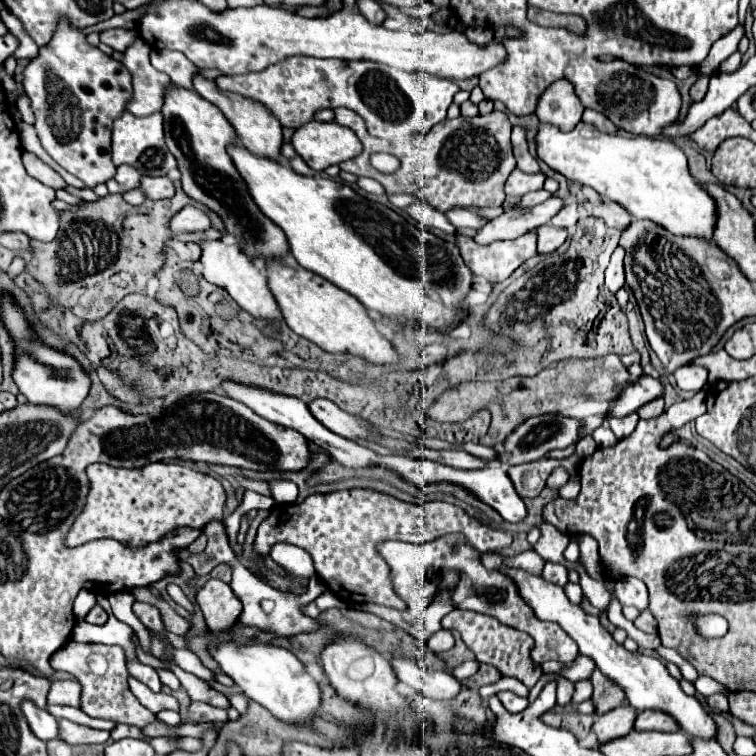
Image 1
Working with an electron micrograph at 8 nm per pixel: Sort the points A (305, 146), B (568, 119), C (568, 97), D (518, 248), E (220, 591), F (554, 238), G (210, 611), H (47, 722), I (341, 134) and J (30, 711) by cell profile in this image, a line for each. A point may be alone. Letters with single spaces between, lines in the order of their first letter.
A I
B C
D
E G
F
H J

